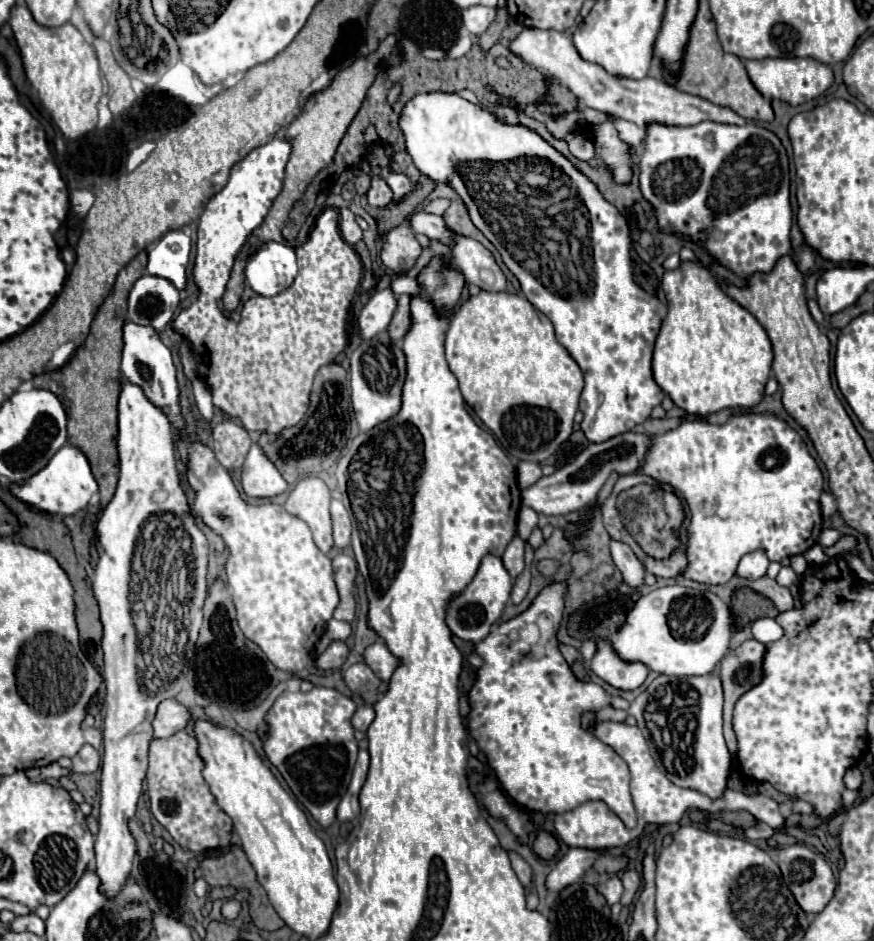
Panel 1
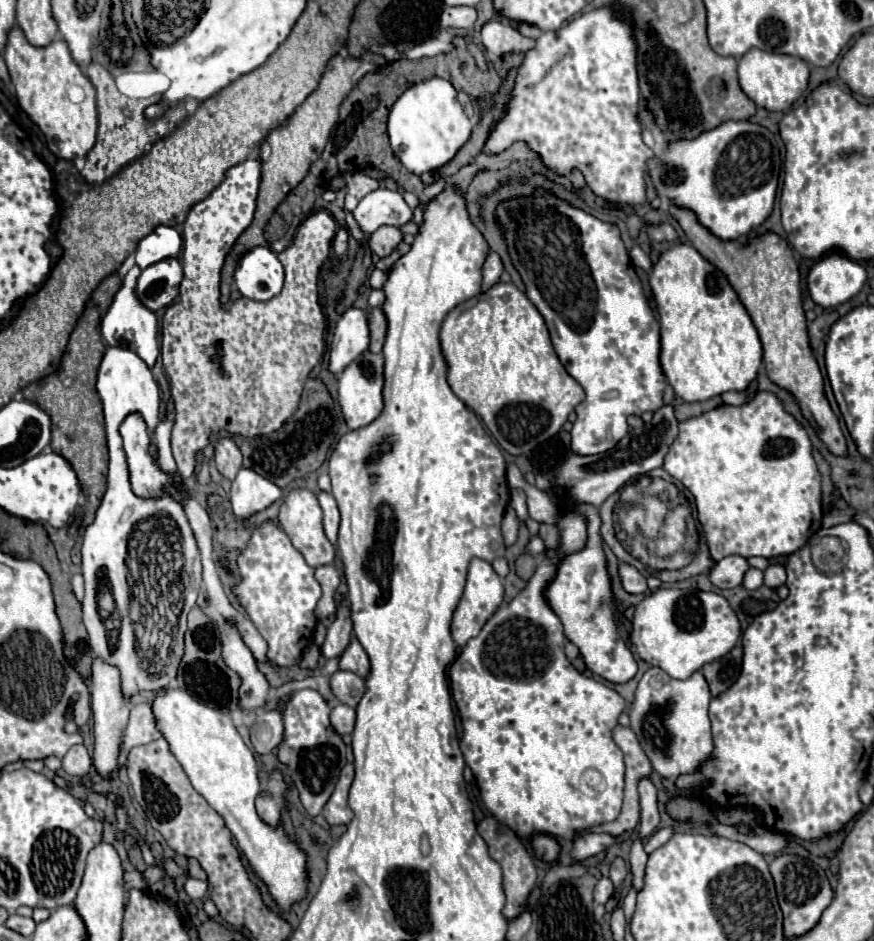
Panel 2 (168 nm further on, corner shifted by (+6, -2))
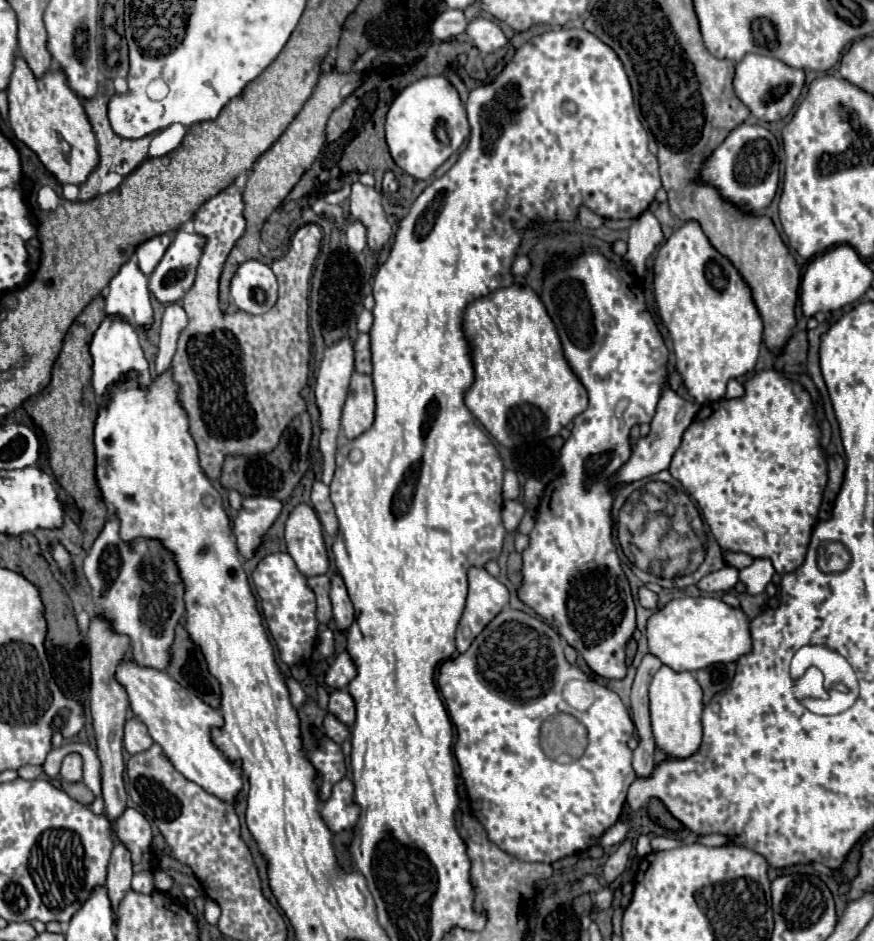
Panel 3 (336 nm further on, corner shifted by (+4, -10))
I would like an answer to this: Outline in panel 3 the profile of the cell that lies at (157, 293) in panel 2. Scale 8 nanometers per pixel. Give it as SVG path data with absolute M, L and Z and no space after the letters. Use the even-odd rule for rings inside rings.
M177 230L173 244L167 248L163 260L149 276L149 292L161 304L179 302L191 288L201 250L203 238L199 234Z

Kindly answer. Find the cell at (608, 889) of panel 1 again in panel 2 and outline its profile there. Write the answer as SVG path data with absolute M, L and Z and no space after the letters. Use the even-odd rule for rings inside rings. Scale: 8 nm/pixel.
M601 878L599 882L597 882L597 886L595 886L595 902L597 904L605 904L609 898L611 898L611 894L613 894L613 882L609 880L609 878Z

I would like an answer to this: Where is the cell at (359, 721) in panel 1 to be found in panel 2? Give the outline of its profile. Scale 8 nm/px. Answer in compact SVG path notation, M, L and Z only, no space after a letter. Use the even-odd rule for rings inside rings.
M337 704L331 710L329 718L331 718L331 724L333 724L333 728L335 728L337 734L343 736L343 734L351 734L353 732L353 726L355 726L355 710L351 706Z

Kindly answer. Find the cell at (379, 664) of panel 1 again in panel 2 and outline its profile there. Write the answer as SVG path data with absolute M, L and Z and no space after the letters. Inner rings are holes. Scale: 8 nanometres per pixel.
M351 640L351 644L341 654L339 670L349 670L361 678L365 678L369 674L369 658L357 640Z

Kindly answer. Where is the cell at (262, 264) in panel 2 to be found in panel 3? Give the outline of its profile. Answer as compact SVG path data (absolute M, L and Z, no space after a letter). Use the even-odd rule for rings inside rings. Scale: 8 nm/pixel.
M247 260L231 280L231 298L239 310L265 314L277 302L277 278L271 266L259 260Z

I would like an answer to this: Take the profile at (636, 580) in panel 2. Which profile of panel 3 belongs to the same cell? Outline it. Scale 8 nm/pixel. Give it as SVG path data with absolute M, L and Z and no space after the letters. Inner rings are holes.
M641 586L641 588L639 588L639 604L641 604L643 608L649 608L649 610L657 608L657 594L651 592L651 590L647 590L645 586Z

